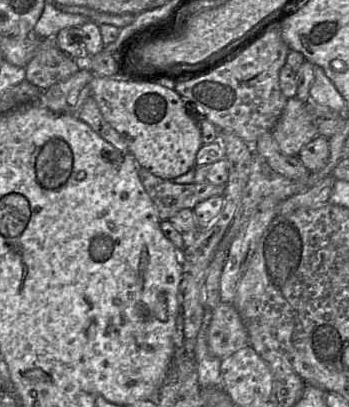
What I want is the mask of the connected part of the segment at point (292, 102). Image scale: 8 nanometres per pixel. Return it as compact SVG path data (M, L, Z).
M297 97L287 99L280 117L272 128L272 136L283 154L298 156L302 147L318 136L306 104Z

